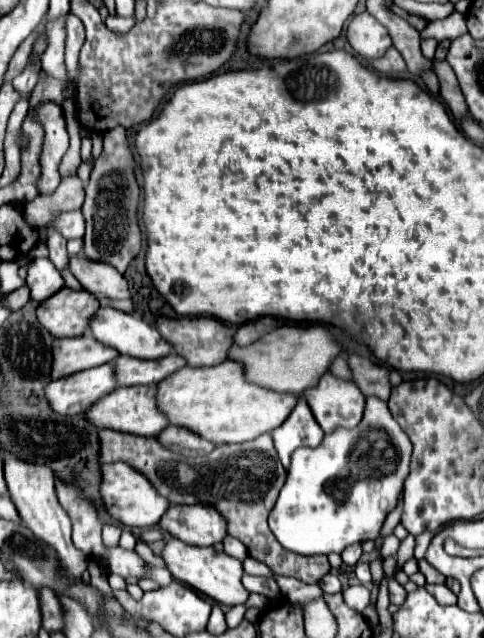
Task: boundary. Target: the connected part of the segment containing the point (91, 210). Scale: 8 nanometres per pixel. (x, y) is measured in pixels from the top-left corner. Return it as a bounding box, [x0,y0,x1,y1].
[82,126,142,274]

